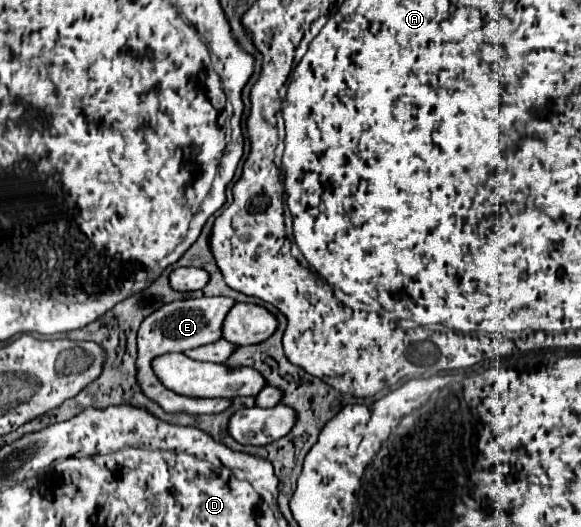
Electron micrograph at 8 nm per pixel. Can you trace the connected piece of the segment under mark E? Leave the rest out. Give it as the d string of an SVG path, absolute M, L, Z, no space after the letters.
M186 298L186 300L176 300L170 302L166 306L162 306L160 310L156 310L154 314L150 314L140 330L138 330L138 380L142 382L142 392L158 402L166 412L188 412L188 414L218 414L224 412L226 408L230 408L232 400L228 398L192 398L192 396L182 396L176 394L174 390L166 388L160 378L154 374L152 368L152 360L162 356L162 354L172 354L172 352L186 352L192 348L200 348L206 344L216 342L218 338L222 338L222 324L230 312L230 306L234 306L236 302L232 298Z

